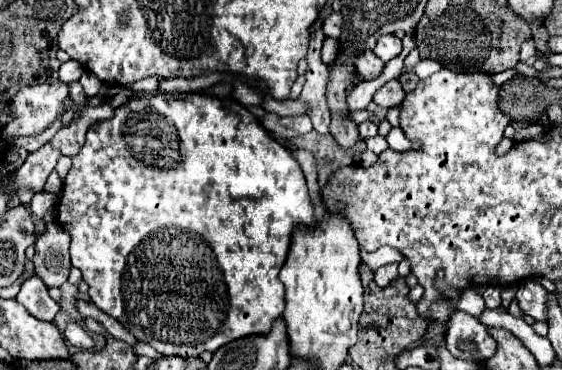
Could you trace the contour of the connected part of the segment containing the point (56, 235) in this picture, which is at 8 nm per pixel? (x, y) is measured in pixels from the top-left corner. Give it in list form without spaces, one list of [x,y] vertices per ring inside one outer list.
[[[49,223],[47,229],[35,241],[33,265],[37,275],[49,285],[59,287],[67,281],[69,273],[69,233],[61,231],[57,223]]]

